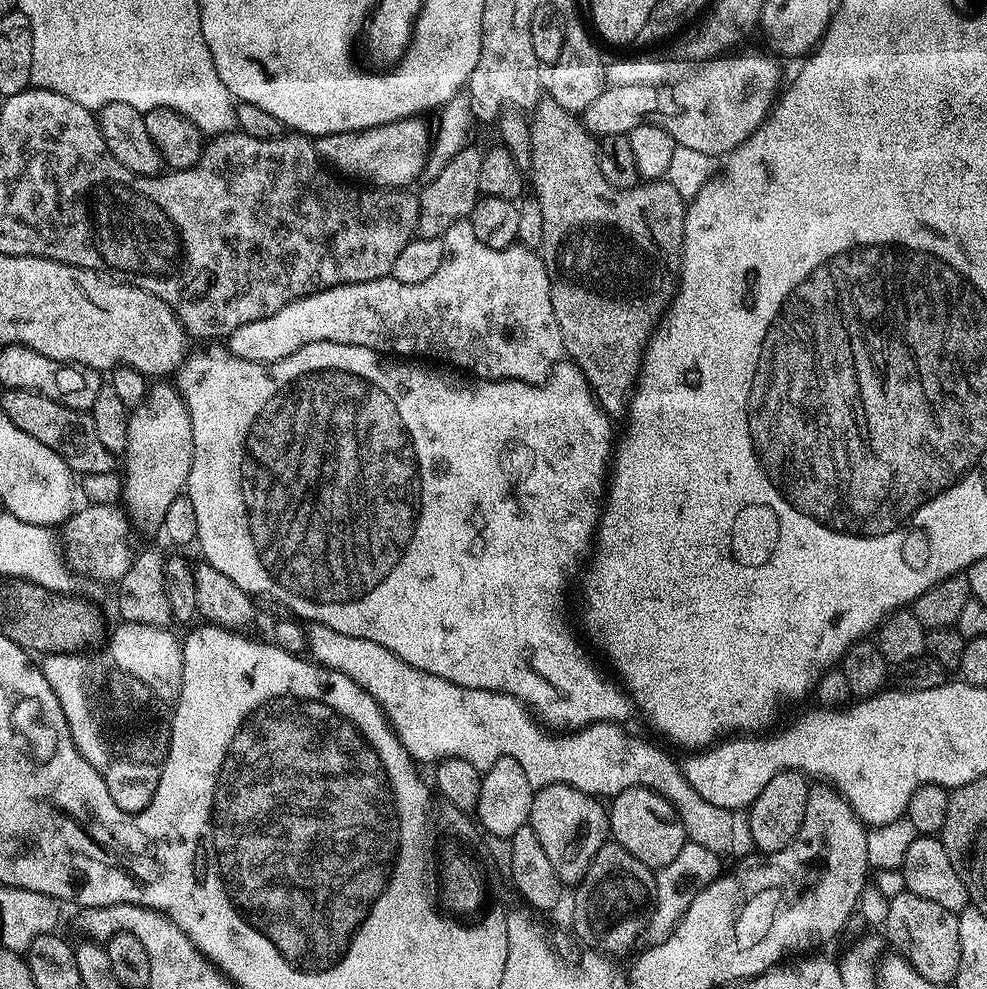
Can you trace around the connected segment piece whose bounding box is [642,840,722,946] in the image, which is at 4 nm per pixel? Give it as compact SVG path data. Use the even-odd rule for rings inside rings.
M688 840L685 841L674 861L657 871L653 905L642 930L643 939L646 938L647 945L661 944L666 940L697 894L721 875L720 863L722 863L721 857L714 854L712 850L707 850L706 846L700 846Z

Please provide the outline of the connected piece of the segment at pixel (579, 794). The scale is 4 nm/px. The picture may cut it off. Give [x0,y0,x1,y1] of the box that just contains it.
[528,784,609,885]

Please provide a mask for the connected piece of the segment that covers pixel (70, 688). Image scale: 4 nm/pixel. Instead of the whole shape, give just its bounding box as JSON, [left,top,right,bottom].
[38,652,114,770]

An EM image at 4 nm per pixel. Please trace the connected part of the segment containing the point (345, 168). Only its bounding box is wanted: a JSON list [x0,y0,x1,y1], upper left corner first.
[314,118,430,190]

